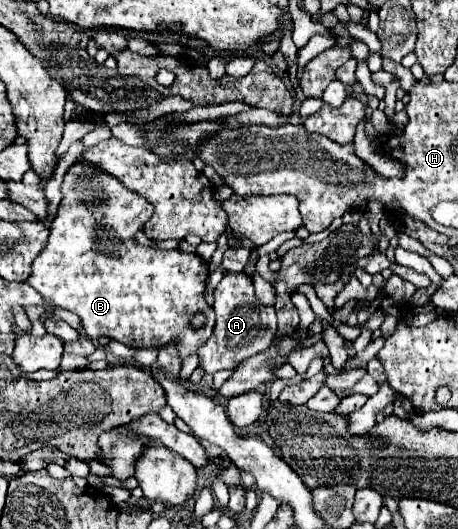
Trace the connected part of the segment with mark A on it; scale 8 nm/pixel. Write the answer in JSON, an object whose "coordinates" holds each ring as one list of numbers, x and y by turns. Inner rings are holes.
{"coordinates":[[228,272,218,282,218,286,214,290,214,298,216,298,216,302,214,302,216,326,214,326,214,332,208,338,208,342,204,342,204,346,200,346,200,350,198,350,200,364,208,374,214,374,214,372,226,370,226,368,236,368,240,362,240,356,238,356,240,348,242,348,242,360,264,352,276,334,274,306,264,306,262,302,258,302,258,298,254,296,252,278,248,278,246,274]]}

